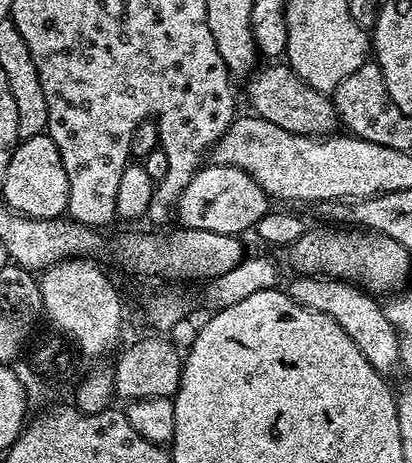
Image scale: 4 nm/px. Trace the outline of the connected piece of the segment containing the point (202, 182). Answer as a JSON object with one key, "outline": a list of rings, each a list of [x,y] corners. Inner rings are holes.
{"outline":[[[216,162],[200,167],[181,193],[177,206],[179,219],[183,222],[180,224],[184,228],[238,236],[242,236],[243,231],[254,229],[268,209],[269,196],[257,181],[253,181],[253,177],[249,177],[249,173]]]}

